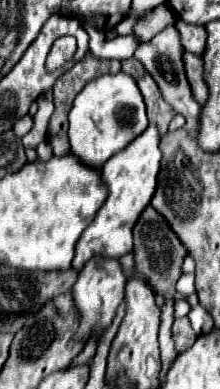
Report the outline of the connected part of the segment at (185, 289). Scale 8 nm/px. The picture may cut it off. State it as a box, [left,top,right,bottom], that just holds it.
[176,273,196,295]

